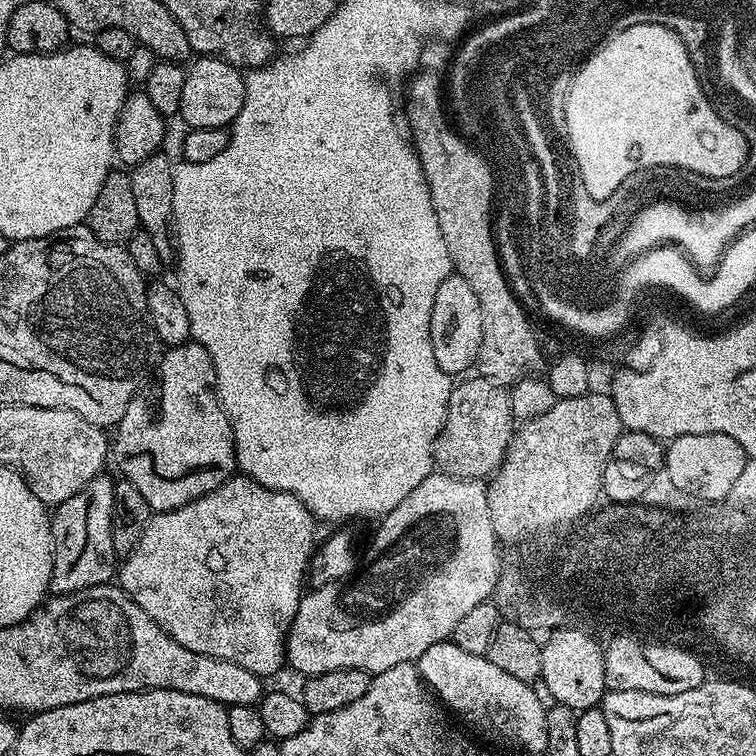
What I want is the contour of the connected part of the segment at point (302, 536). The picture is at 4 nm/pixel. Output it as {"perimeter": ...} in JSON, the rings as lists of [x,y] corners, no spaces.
{"perimeter":[[[233,474],[225,484],[218,486],[213,492],[202,498],[169,512],[155,513],[149,520],[138,546],[119,565],[118,584],[135,604],[142,606],[142,610],[146,610],[146,614],[150,614],[153,622],[167,636],[174,638],[174,642],[186,646],[186,650],[194,650],[198,654],[229,660],[242,666],[242,670],[250,670],[258,677],[267,678],[267,676],[274,675],[280,667],[283,669],[286,664],[288,631],[296,617],[300,598],[306,591],[306,577],[309,575],[309,564],[312,561],[314,545],[317,543],[316,528],[312,523],[314,523],[312,513],[294,494],[277,492],[262,486],[250,476]]]}

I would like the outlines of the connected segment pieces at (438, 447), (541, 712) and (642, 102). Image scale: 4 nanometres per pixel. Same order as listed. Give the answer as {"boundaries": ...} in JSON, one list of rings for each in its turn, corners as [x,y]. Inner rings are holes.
{"boundaries":[[[[461,379],[453,387],[444,425],[432,446],[435,467],[450,476],[491,477],[504,461],[514,435],[508,392],[492,380],[475,379]]],[[[451,642],[430,646],[430,650],[420,656],[418,667],[424,683],[432,689],[436,699],[449,713],[457,712],[466,723],[473,724],[474,727],[481,728],[482,731],[489,732],[490,735],[497,736],[516,748],[525,748],[526,751],[537,754],[543,753],[546,746],[546,711],[538,702],[531,683],[519,681],[513,675],[506,674],[501,667],[494,666],[487,655],[469,654],[467,650],[462,650],[462,646]]],[[[636,26],[626,29],[624,34],[614,34],[614,42],[602,46],[602,51],[594,54],[592,59],[580,75],[580,80],[576,81],[572,100],[566,106],[566,114],[568,116],[568,127],[570,129],[570,138],[574,141],[576,153],[572,156],[578,166],[579,174],[590,174],[590,186],[602,190],[610,190],[610,186],[614,182],[616,173],[622,170],[630,170],[635,164],[645,164],[647,160],[657,160],[665,158],[667,162],[672,164],[689,164],[695,166],[696,172],[708,172],[708,176],[724,176],[724,172],[732,172],[732,168],[740,168],[740,160],[744,160],[744,140],[740,140],[740,135],[733,128],[727,128],[724,124],[720,124],[719,111],[712,109],[712,104],[708,101],[706,93],[700,89],[700,80],[696,77],[696,68],[692,65],[692,56],[688,53],[688,48],[684,45],[685,37],[680,35],[674,29],[666,26]]]]}

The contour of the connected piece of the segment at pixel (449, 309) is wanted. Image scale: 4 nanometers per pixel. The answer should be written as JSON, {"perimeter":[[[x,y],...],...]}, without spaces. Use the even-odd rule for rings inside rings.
{"perimeter":[[[453,274],[446,277],[442,286],[438,286],[438,294],[434,294],[434,310],[430,314],[430,338],[434,346],[434,359],[438,361],[443,372],[456,378],[464,374],[459,372],[475,365],[482,346],[483,321],[484,311],[478,294],[474,294],[474,286],[470,286],[464,276]]]}

